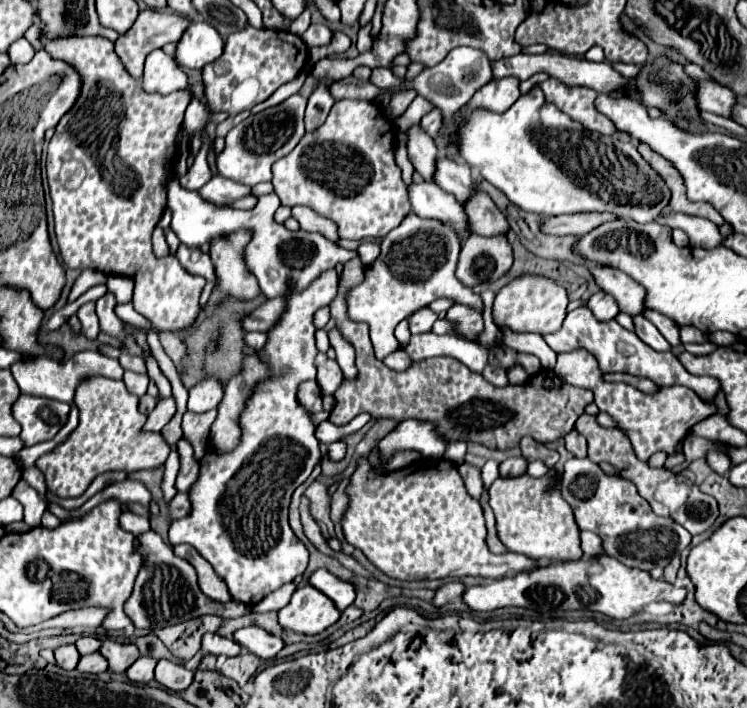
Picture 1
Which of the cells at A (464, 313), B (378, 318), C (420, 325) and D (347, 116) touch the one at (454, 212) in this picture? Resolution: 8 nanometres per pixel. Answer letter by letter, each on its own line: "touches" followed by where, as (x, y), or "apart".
A: apart
B: touches (440, 221)
C: apart
D: touches (408, 198)

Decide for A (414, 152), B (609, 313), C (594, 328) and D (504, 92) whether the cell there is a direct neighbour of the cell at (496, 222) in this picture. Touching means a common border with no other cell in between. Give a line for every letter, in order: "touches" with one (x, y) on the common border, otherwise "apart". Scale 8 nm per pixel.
A: apart
B: apart
C: apart
D: apart

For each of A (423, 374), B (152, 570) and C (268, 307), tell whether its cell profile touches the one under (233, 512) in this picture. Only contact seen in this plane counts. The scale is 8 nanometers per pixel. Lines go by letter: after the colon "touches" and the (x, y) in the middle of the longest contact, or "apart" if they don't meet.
A: touches (336, 292)
B: touches (241, 602)
C: touches (280, 316)

